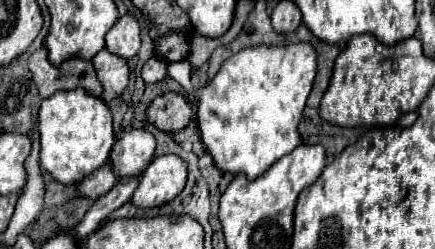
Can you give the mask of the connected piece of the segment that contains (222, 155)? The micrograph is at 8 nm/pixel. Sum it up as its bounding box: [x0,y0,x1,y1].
[196,43,316,181]

